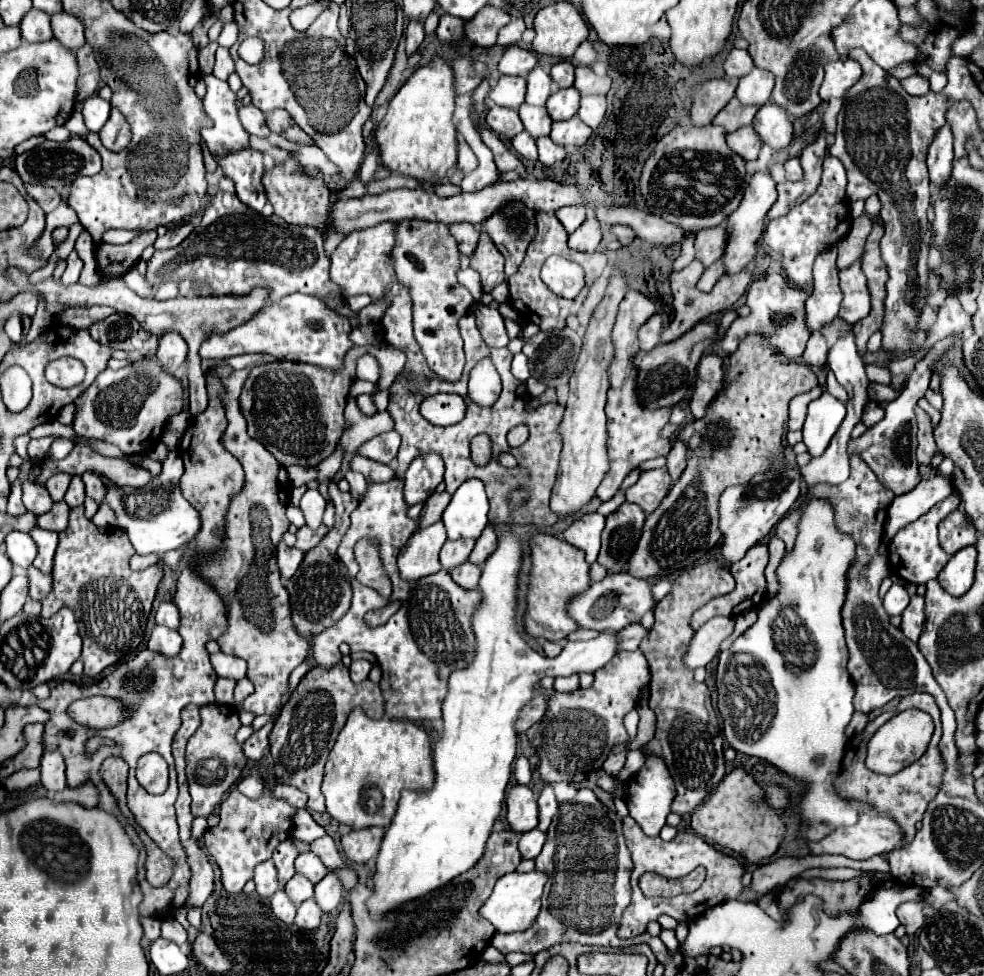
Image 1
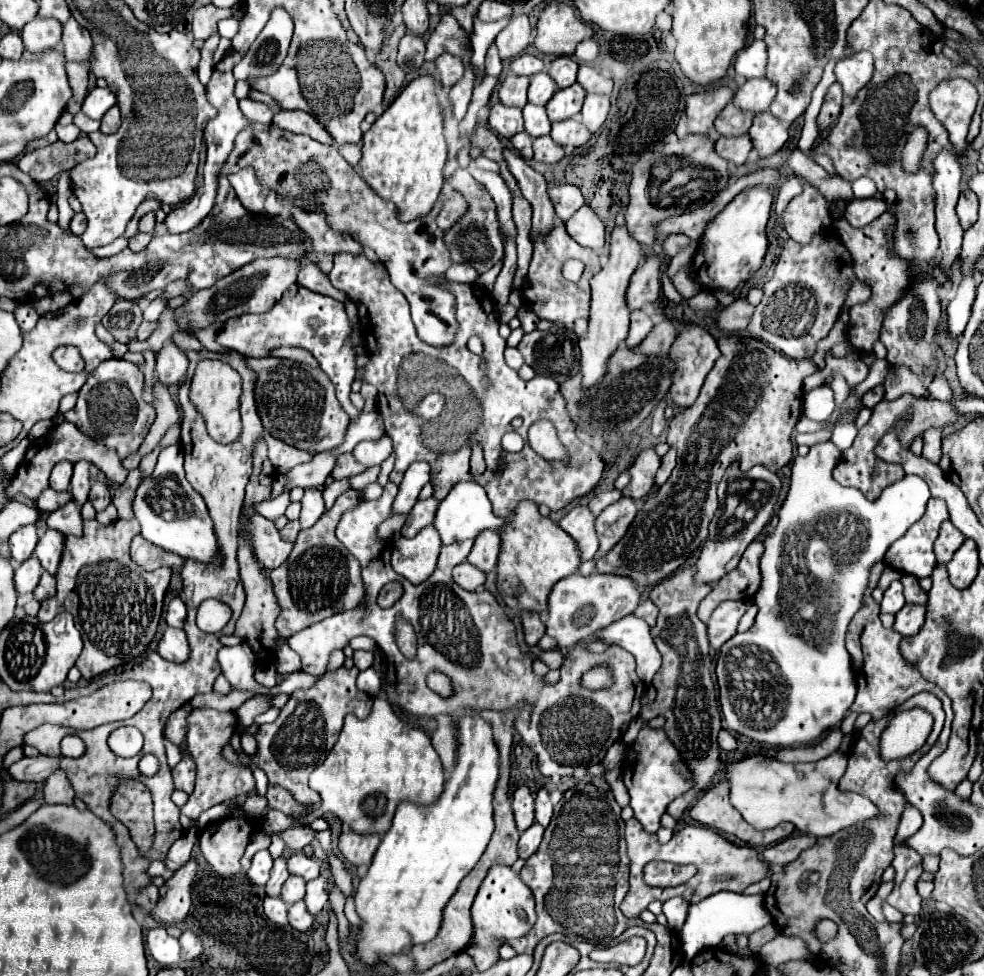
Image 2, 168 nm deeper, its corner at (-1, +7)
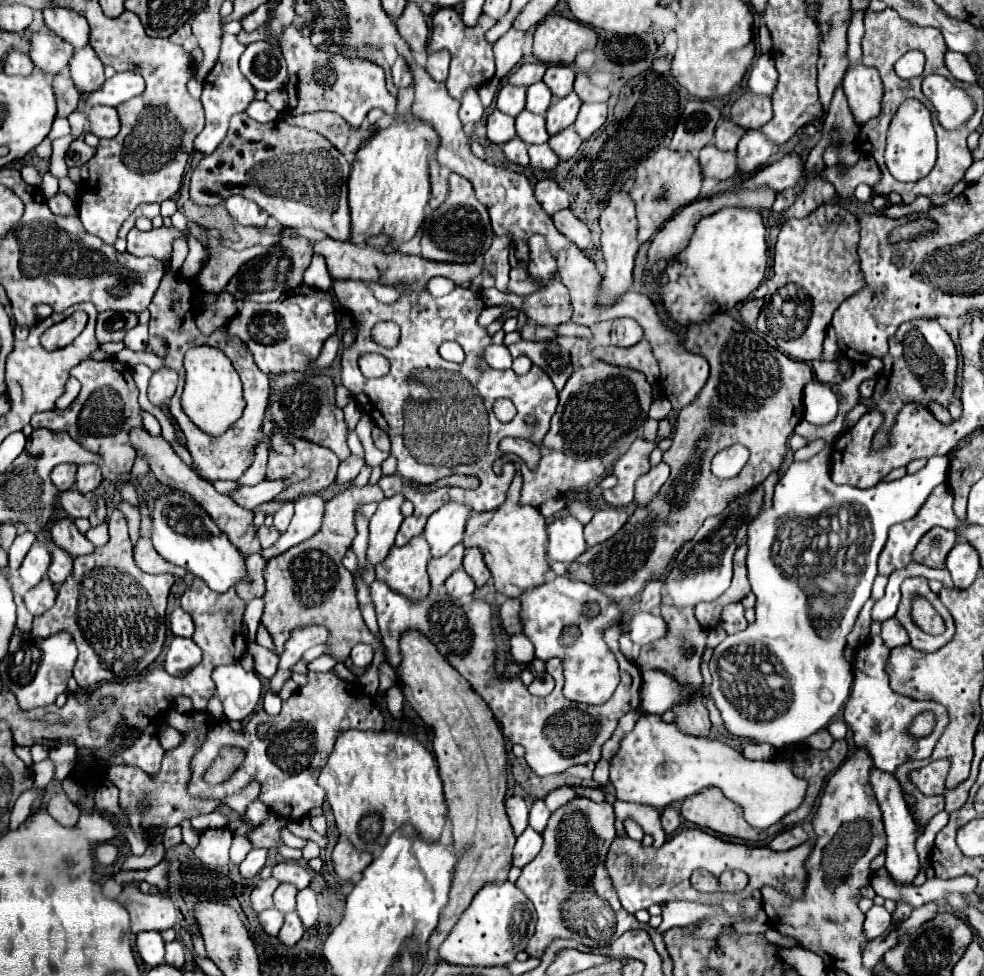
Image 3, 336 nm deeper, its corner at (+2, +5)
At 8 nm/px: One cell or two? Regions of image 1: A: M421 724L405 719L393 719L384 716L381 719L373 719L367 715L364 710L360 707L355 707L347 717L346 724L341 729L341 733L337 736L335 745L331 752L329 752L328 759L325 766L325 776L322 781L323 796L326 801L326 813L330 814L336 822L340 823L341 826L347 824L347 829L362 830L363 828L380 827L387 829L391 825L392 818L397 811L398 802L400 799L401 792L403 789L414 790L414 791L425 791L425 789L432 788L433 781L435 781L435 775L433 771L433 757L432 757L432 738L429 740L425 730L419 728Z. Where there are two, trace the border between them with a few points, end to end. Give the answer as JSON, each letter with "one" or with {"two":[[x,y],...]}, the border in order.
{"A":"one"}

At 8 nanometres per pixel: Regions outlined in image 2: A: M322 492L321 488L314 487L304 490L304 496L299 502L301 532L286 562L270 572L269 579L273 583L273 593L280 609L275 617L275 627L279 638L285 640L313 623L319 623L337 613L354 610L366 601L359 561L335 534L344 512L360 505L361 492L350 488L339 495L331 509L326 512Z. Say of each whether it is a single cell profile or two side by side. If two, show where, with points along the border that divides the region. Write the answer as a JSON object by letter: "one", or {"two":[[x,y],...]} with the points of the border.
{"A":{"two":[[325,512],[310,526],[301,530]]}}

